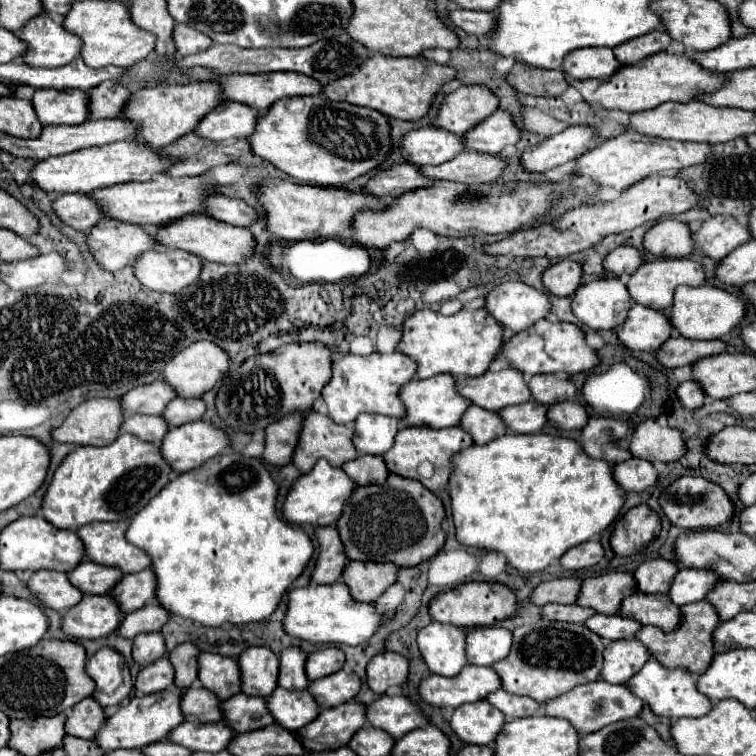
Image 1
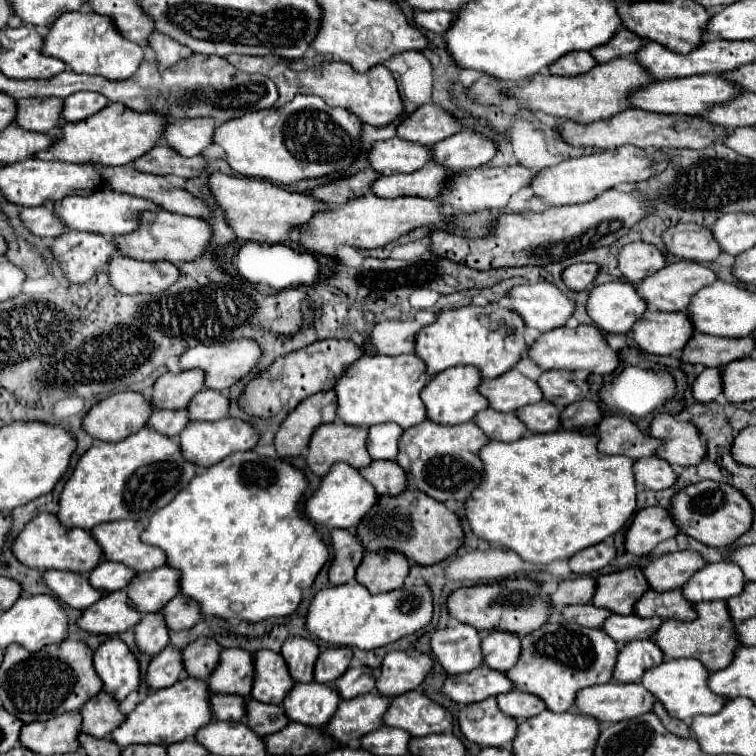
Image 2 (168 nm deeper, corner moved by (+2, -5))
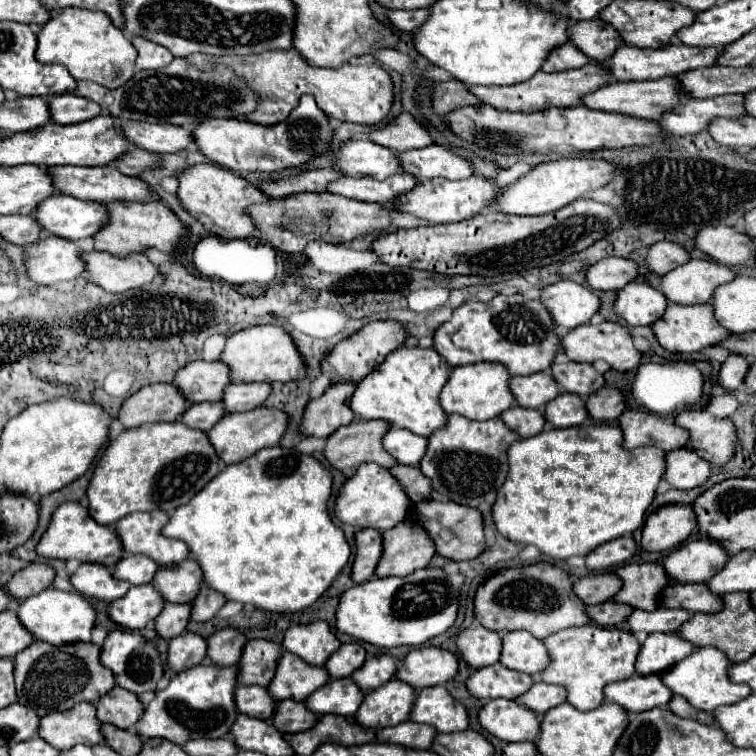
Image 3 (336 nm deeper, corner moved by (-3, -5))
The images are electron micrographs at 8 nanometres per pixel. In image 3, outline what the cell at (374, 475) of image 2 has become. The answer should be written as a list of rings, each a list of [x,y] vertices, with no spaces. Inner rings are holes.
[[[398,464],[390,472],[400,480],[400,484],[404,486],[406,494],[410,496],[410,500],[414,504],[432,498],[432,482],[420,472],[418,466],[402,466],[402,464]]]

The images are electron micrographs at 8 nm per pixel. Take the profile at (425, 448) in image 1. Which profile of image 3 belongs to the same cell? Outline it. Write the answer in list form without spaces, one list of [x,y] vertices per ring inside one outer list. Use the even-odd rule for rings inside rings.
[[[450,414],[446,428],[440,428],[428,438],[428,450],[420,462],[420,470],[434,482],[436,496],[478,508],[486,514],[496,502],[496,494],[508,474],[508,446],[518,438],[520,436],[510,430],[500,418],[476,422],[458,414]]]

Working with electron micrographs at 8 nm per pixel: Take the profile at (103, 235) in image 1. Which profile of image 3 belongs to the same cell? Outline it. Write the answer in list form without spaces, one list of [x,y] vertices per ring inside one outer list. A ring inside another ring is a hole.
[[[42,236],[38,242],[24,248],[24,264],[28,278],[44,286],[52,286],[56,282],[72,282],[84,272],[80,254],[82,250],[76,244],[70,244],[70,240],[58,240],[58,236]]]

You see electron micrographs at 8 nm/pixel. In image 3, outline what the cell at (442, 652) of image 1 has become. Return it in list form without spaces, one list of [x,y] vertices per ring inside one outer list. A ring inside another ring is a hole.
[[[480,624],[464,630],[458,636],[456,644],[458,644],[464,660],[472,668],[490,666],[492,662],[500,660],[500,652],[502,652],[502,638],[500,638],[500,634],[488,630],[484,626],[480,626]]]

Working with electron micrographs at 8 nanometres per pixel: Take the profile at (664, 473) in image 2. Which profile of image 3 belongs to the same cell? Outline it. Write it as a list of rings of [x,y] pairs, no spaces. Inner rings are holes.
[[[674,450],[666,454],[668,466],[664,480],[670,482],[674,488],[690,490],[696,486],[702,486],[712,476],[712,464],[704,458],[700,458],[694,450]]]

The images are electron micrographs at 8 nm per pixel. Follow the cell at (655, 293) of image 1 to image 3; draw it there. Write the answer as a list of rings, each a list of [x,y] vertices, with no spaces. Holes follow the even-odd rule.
[[[690,260],[674,268],[662,278],[662,292],[674,304],[704,304],[712,302],[714,290],[728,284],[736,274],[714,260]]]

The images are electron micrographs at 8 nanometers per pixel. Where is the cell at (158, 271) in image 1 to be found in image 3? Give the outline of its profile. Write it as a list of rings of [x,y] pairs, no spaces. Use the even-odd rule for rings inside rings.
[[[82,252],[88,282],[98,284],[106,292],[126,292],[144,286],[160,276],[158,268],[144,254],[114,256],[108,252]]]

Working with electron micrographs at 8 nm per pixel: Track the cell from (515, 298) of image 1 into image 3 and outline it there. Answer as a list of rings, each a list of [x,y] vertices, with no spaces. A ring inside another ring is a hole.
[[[560,280],[544,288],[540,300],[546,302],[546,308],[550,308],[550,314],[554,314],[556,324],[566,328],[576,328],[590,322],[602,304],[590,288],[572,280]]]

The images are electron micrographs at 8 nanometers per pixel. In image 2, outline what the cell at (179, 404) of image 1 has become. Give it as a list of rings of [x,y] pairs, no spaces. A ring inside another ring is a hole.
[[[201,390],[187,406],[189,420],[221,420],[227,416],[229,398],[227,392]]]

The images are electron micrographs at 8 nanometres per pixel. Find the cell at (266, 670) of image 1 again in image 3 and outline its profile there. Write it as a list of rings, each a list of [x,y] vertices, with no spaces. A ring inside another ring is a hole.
[[[284,652],[276,676],[268,686],[268,692],[276,700],[306,700],[314,690],[322,688],[328,682],[330,674],[322,666],[312,666],[304,662],[300,656],[294,656],[290,652]]]

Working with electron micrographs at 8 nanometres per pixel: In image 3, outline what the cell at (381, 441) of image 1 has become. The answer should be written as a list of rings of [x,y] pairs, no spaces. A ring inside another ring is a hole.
[[[390,428],[390,432],[384,436],[384,448],[398,460],[398,464],[416,466],[426,454],[426,446],[426,436],[418,436],[402,428]]]

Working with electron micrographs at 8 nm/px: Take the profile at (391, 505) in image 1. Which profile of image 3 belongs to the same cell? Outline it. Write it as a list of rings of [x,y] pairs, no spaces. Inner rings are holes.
[[[424,500],[418,502],[418,506],[414,506],[414,516],[418,516],[418,522],[426,528],[432,540],[436,540],[436,552],[440,556],[446,556],[450,560],[472,560],[488,550],[484,538],[484,518],[476,508],[454,502]]]

